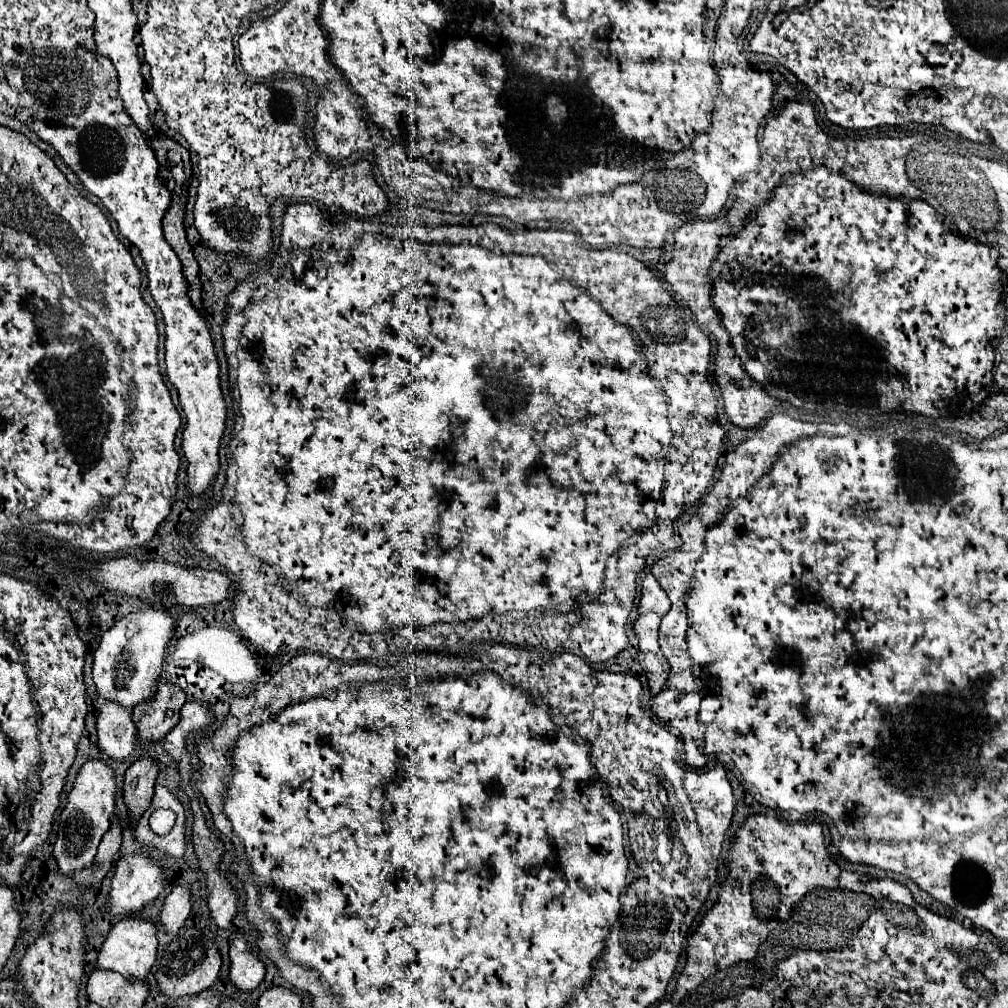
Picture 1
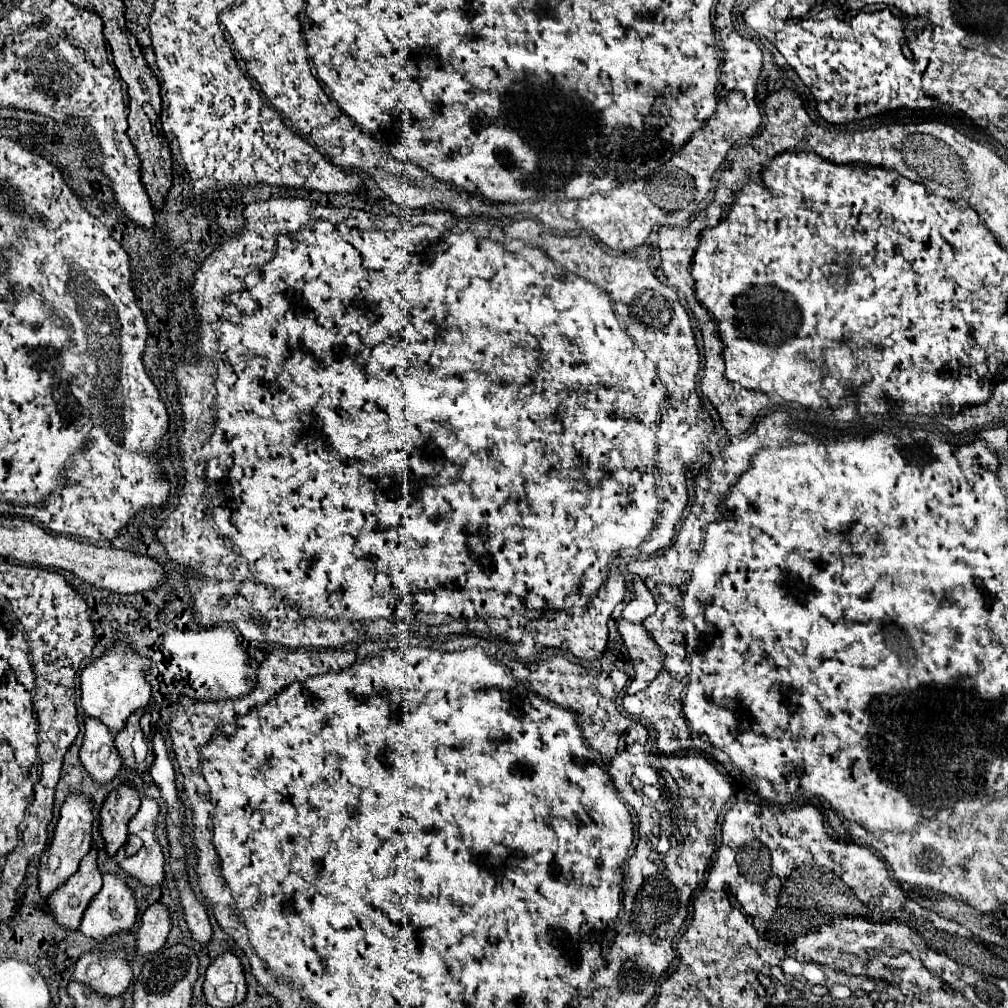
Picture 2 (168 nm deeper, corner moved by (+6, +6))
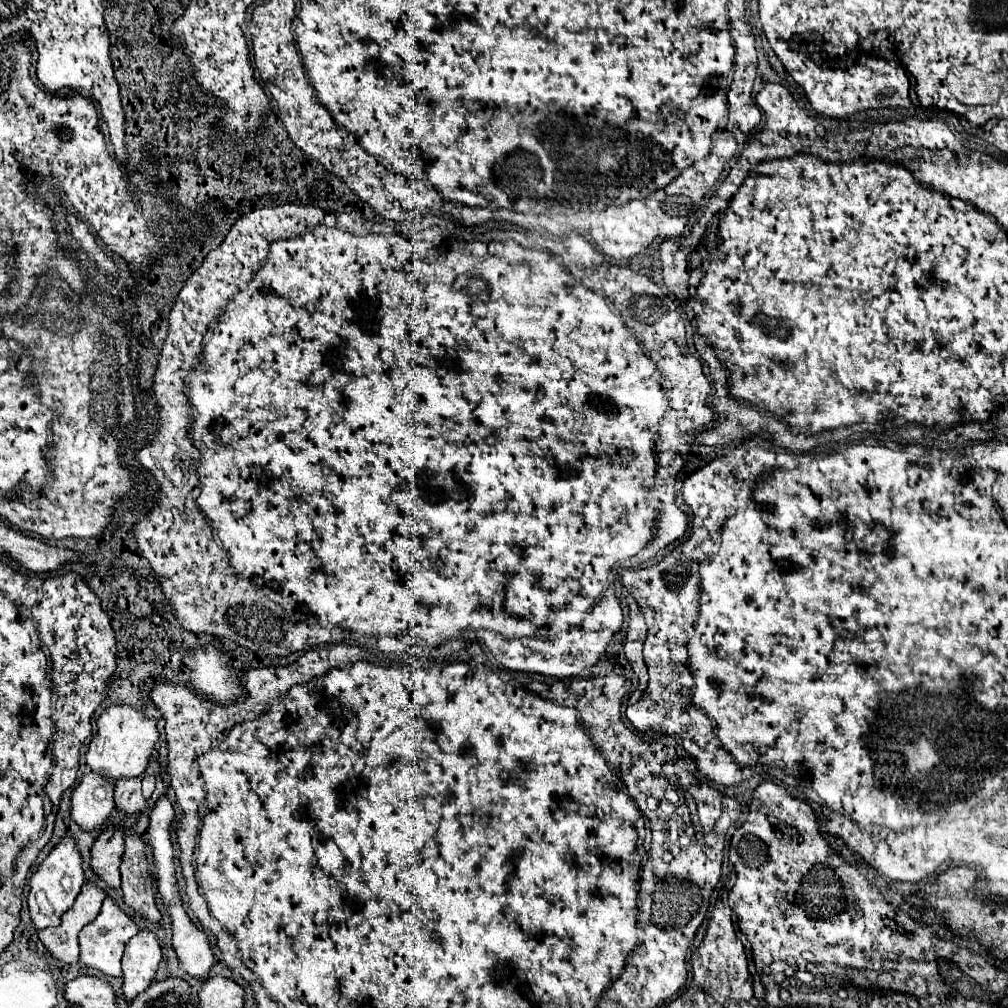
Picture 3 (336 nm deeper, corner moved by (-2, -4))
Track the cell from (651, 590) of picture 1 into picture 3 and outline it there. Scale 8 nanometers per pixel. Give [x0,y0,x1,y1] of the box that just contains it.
[625,590,647,640]

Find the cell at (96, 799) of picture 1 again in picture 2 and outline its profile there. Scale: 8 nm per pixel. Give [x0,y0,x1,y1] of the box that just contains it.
[37,794,93,898]

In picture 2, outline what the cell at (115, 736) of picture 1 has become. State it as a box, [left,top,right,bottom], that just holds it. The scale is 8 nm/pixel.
[79,718,121,784]

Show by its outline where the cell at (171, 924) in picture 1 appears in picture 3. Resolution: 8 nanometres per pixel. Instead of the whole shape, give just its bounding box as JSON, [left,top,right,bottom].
[123,930,161,1000]

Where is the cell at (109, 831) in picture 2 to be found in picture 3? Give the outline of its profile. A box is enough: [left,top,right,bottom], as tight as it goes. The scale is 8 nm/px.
[91,826,125,888]

